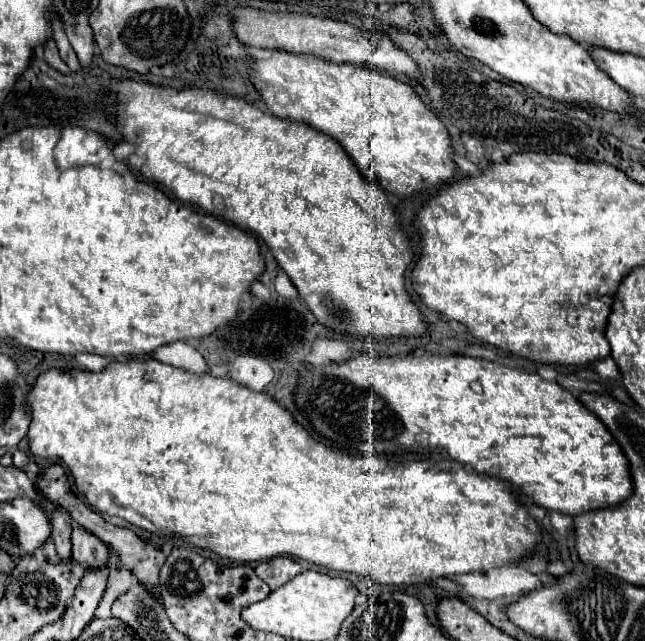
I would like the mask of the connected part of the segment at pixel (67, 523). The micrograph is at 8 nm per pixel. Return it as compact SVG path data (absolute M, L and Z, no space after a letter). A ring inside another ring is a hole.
M58 506L58 512L54 512L54 516L50 516L50 524L52 524L52 540L56 544L56 552L62 560L68 560L72 554L72 546L70 546L72 518L66 512L66 508Z

